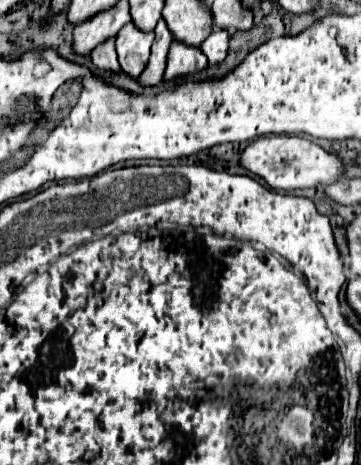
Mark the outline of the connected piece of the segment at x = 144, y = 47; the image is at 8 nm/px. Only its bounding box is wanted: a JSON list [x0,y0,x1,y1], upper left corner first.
[116,22,154,76]

